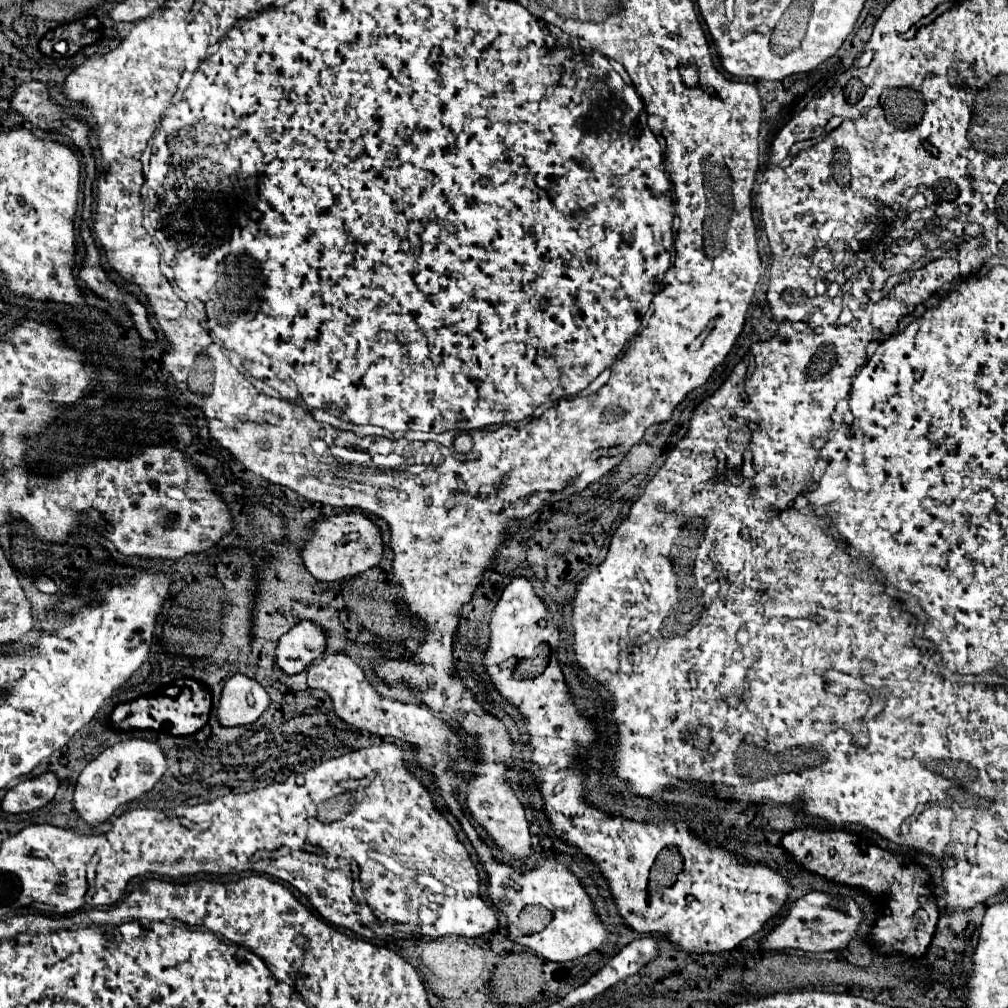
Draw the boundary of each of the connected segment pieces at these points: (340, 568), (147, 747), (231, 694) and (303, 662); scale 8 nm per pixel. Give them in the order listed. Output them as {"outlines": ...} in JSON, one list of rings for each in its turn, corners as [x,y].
{"outlines":[[[[349,511],[327,517],[313,527],[313,535],[305,543],[303,563],[307,571],[319,581],[341,581],[375,567],[383,559],[381,529],[361,511]]],[[[139,737],[119,741],[113,747],[107,747],[81,771],[73,793],[75,809],[87,823],[99,825],[113,815],[115,807],[129,803],[141,797],[143,793],[151,791],[155,783],[163,777],[165,769],[167,769],[167,757],[155,741]]],[[[235,673],[223,689],[217,717],[225,727],[249,725],[261,717],[261,713],[269,707],[271,699],[265,687],[243,673]]],[[[303,619],[279,639],[277,665],[287,673],[301,673],[309,663],[323,657],[327,649],[327,629],[315,621]]]]}

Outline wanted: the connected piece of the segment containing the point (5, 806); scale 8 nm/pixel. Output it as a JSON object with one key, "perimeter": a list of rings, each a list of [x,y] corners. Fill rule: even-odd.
{"perimeter":[[[51,771],[27,779],[7,791],[1,801],[1,809],[5,813],[27,813],[45,807],[59,789],[59,777]]]}

